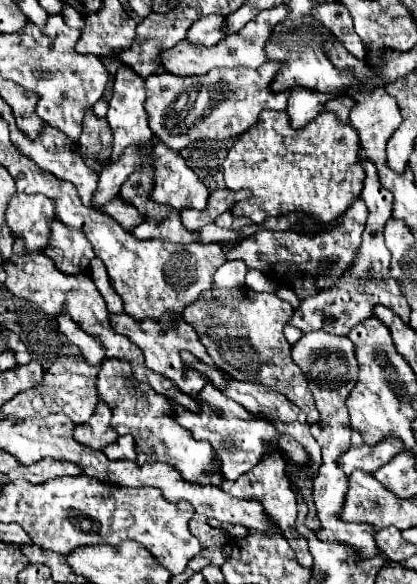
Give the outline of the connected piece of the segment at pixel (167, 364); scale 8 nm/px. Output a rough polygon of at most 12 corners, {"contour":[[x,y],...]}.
{"contour":[[111,316],[145,366],[197,400],[209,380],[181,360],[215,366],[193,326]]}

